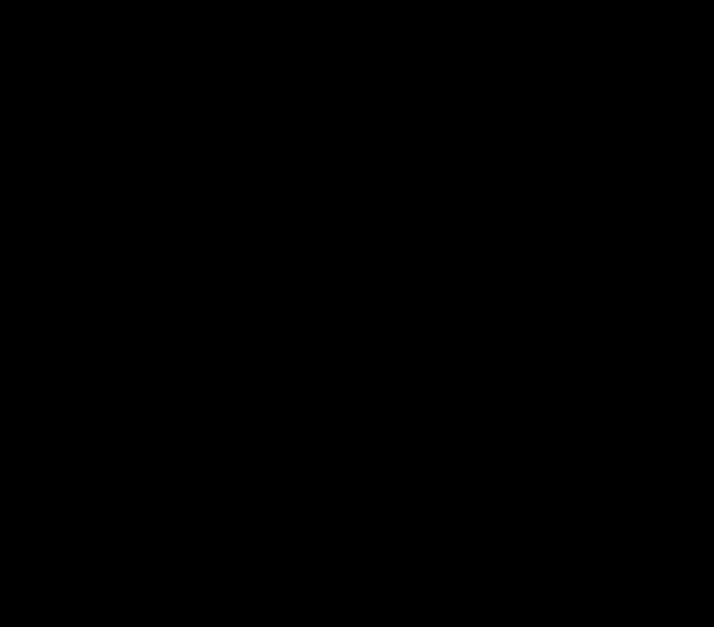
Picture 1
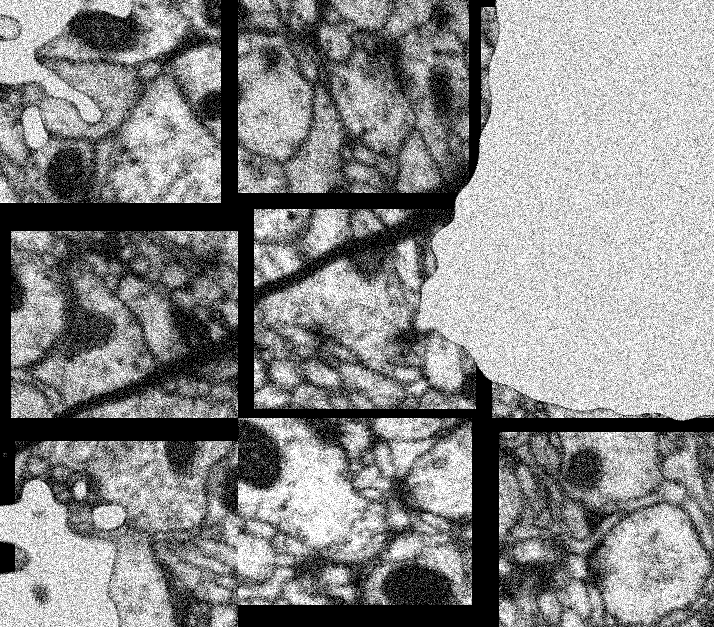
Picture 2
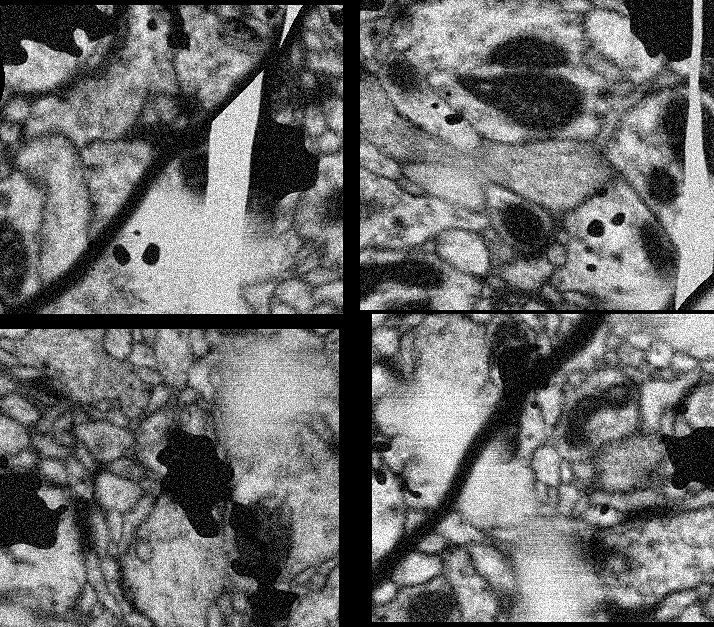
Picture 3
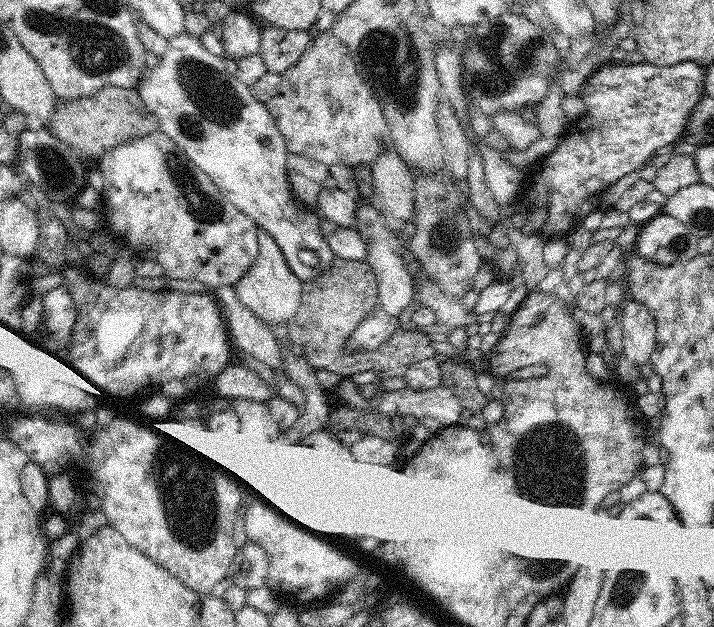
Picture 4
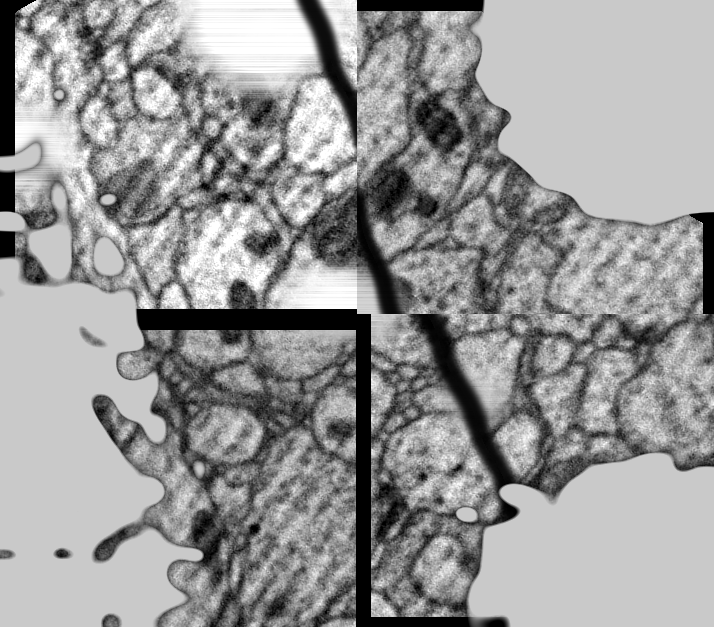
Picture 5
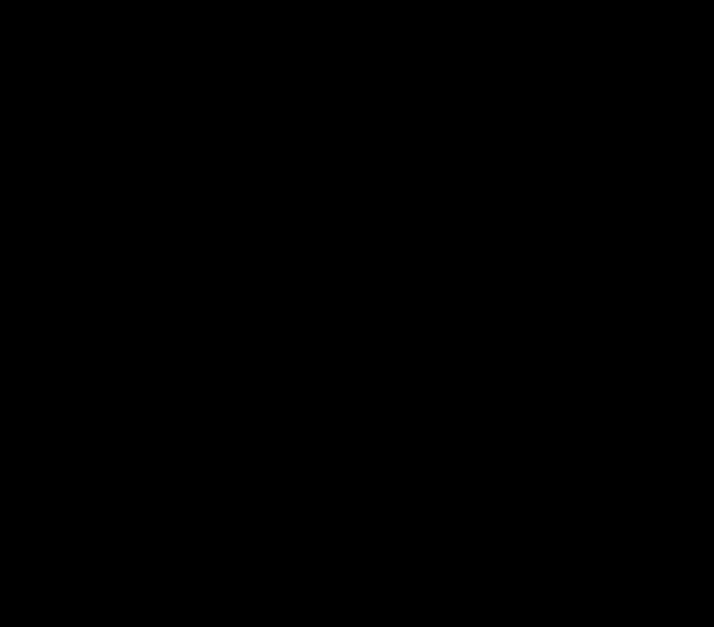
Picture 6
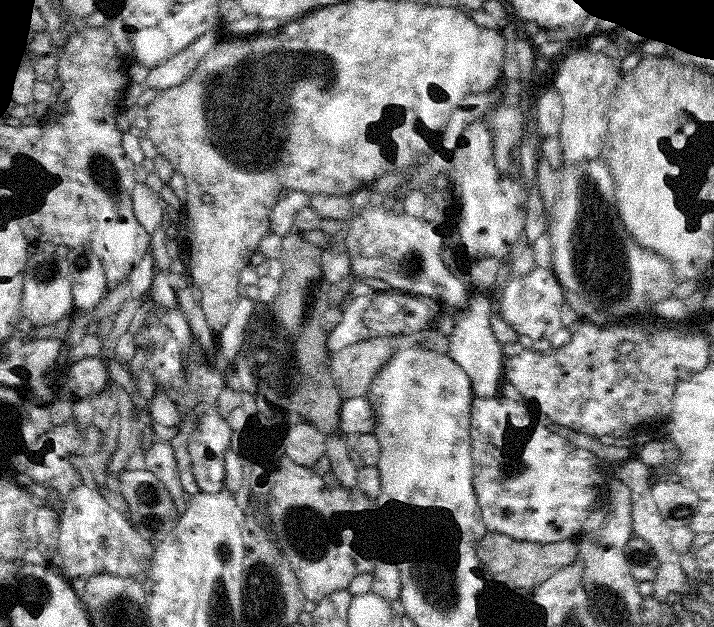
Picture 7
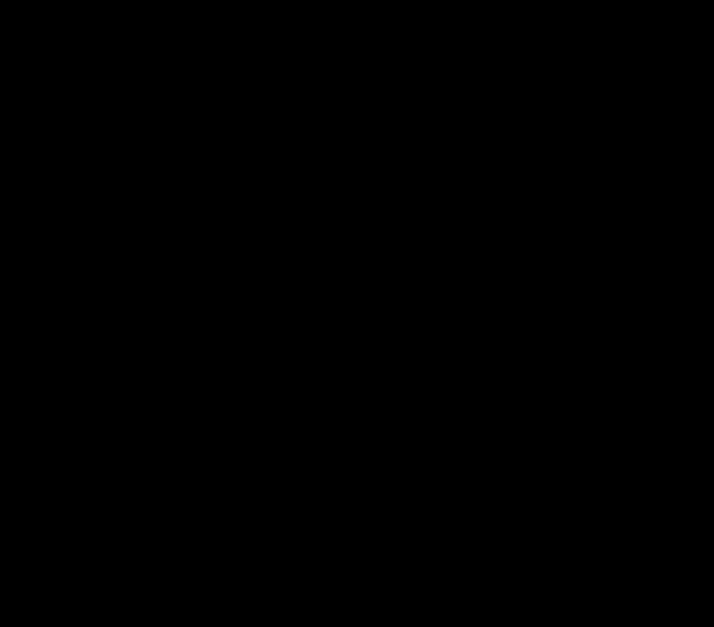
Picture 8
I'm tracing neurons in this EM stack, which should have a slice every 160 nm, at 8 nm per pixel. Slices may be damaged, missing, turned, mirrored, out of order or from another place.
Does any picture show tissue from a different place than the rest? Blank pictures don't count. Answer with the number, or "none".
5

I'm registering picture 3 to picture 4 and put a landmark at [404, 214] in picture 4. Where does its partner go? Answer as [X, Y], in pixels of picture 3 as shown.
[491, 529]

